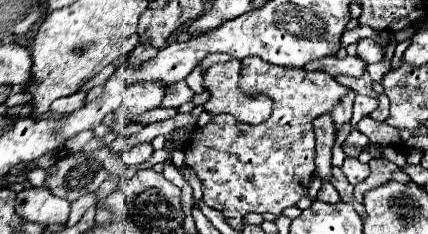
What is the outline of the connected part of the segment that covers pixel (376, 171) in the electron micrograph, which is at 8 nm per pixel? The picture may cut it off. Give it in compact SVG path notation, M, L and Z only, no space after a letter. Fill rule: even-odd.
M372 159L368 165L370 165L370 177L354 189L354 195L356 195L358 201L362 201L362 195L366 191L376 189L376 187L388 183L390 179L400 181L400 183L408 183L410 181L410 177L400 167L396 167L394 163L390 163L386 159Z

